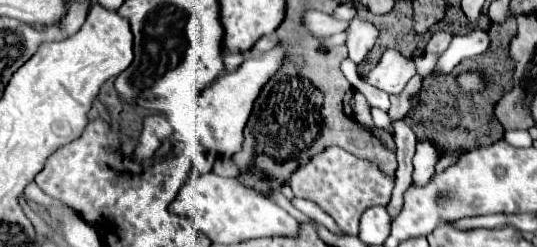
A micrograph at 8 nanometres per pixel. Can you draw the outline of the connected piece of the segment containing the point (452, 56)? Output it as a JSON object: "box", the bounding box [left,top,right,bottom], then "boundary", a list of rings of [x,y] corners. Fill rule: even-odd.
{"box":[434,29,488,77],"boundary":[[[476,29],[476,31],[468,33],[468,35],[458,35],[458,37],[452,39],[450,47],[446,49],[446,53],[438,59],[436,69],[434,69],[434,75],[436,75],[436,77],[448,75],[448,73],[452,73],[452,69],[454,69],[462,59],[480,55],[480,53],[484,53],[486,49],[488,49],[488,31]]]}

